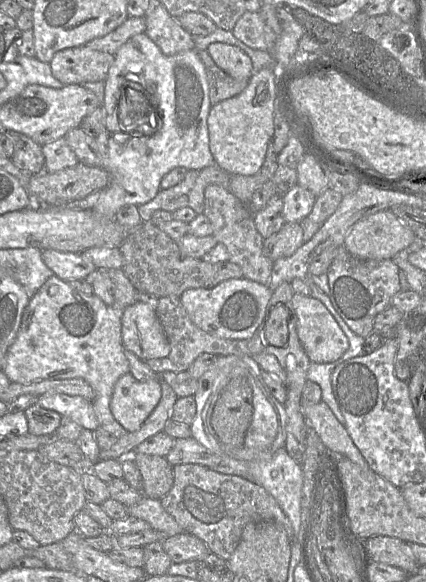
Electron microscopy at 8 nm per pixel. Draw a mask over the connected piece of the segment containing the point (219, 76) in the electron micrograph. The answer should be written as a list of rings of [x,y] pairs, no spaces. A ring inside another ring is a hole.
[[[207,49],[198,54],[206,71],[211,107],[240,94],[247,87],[249,80],[236,80],[227,75],[215,64]]]

